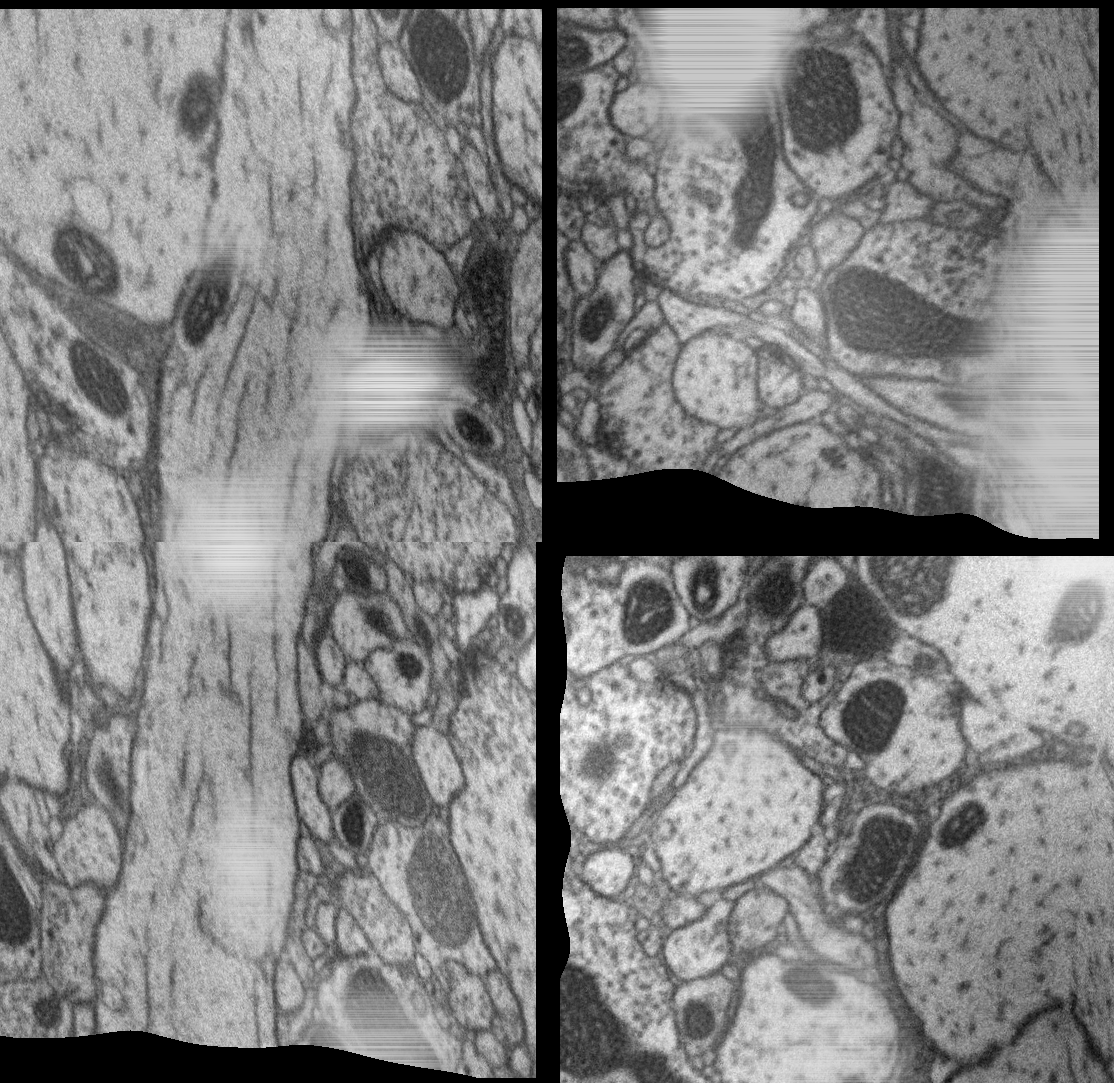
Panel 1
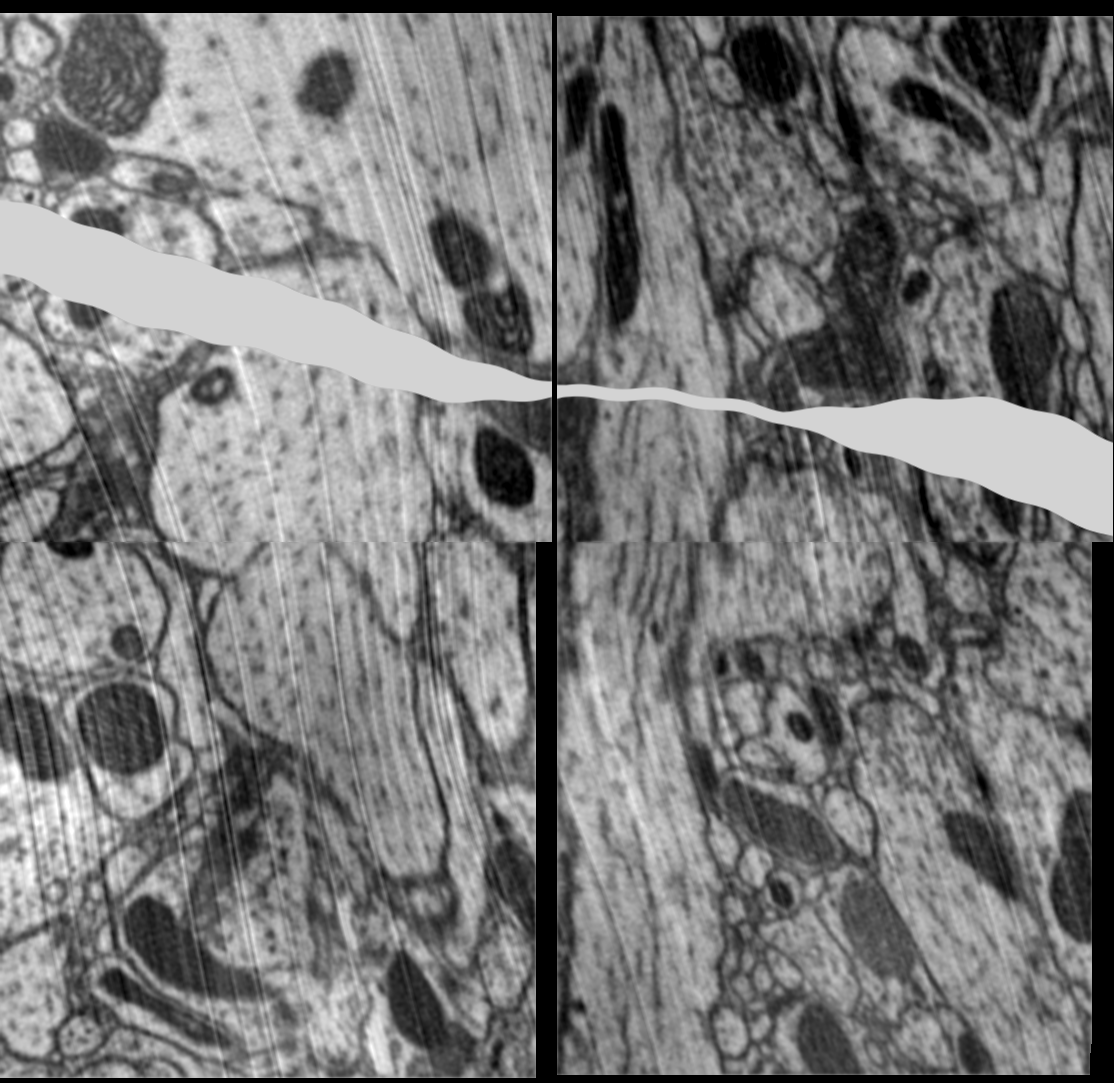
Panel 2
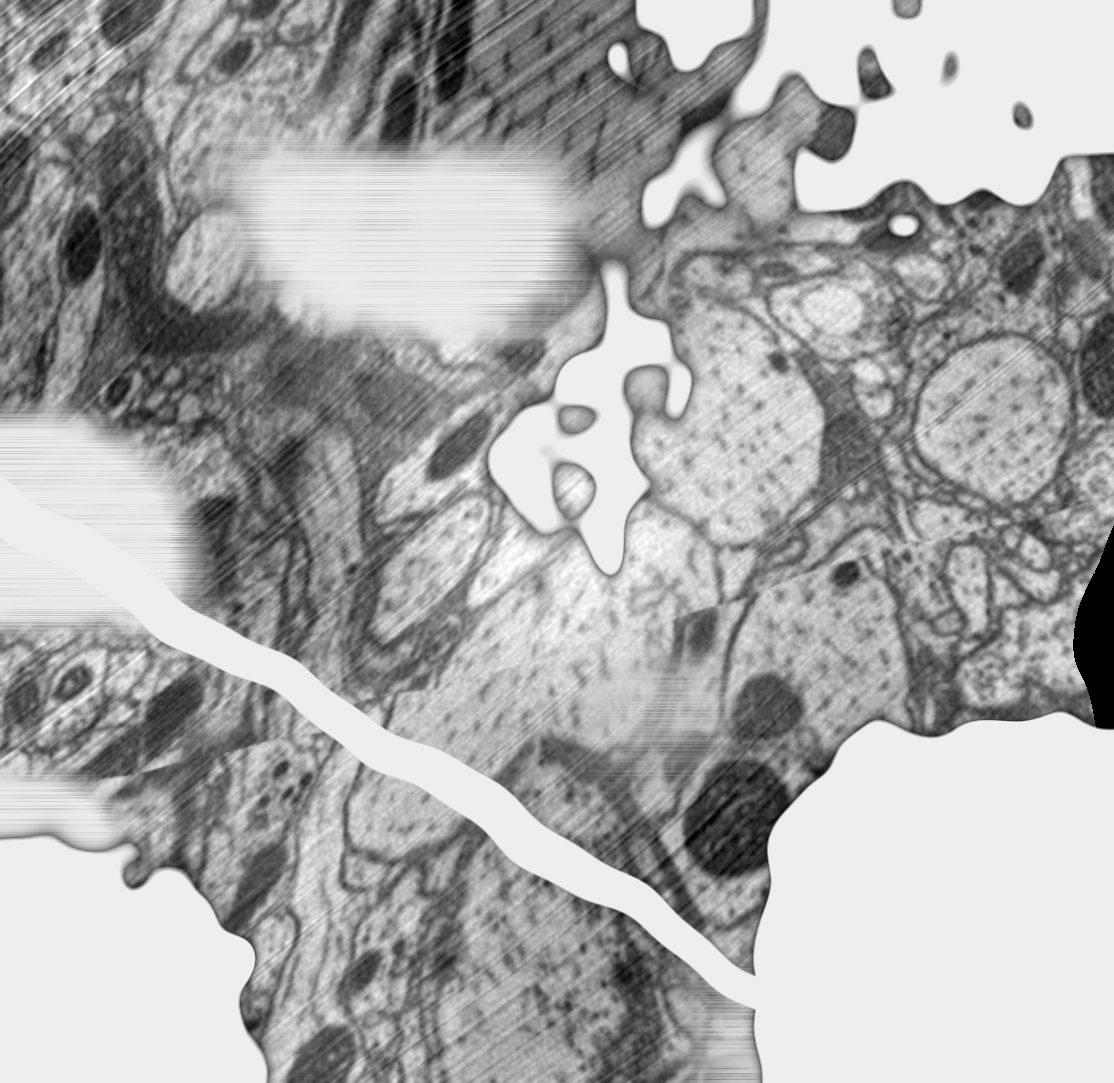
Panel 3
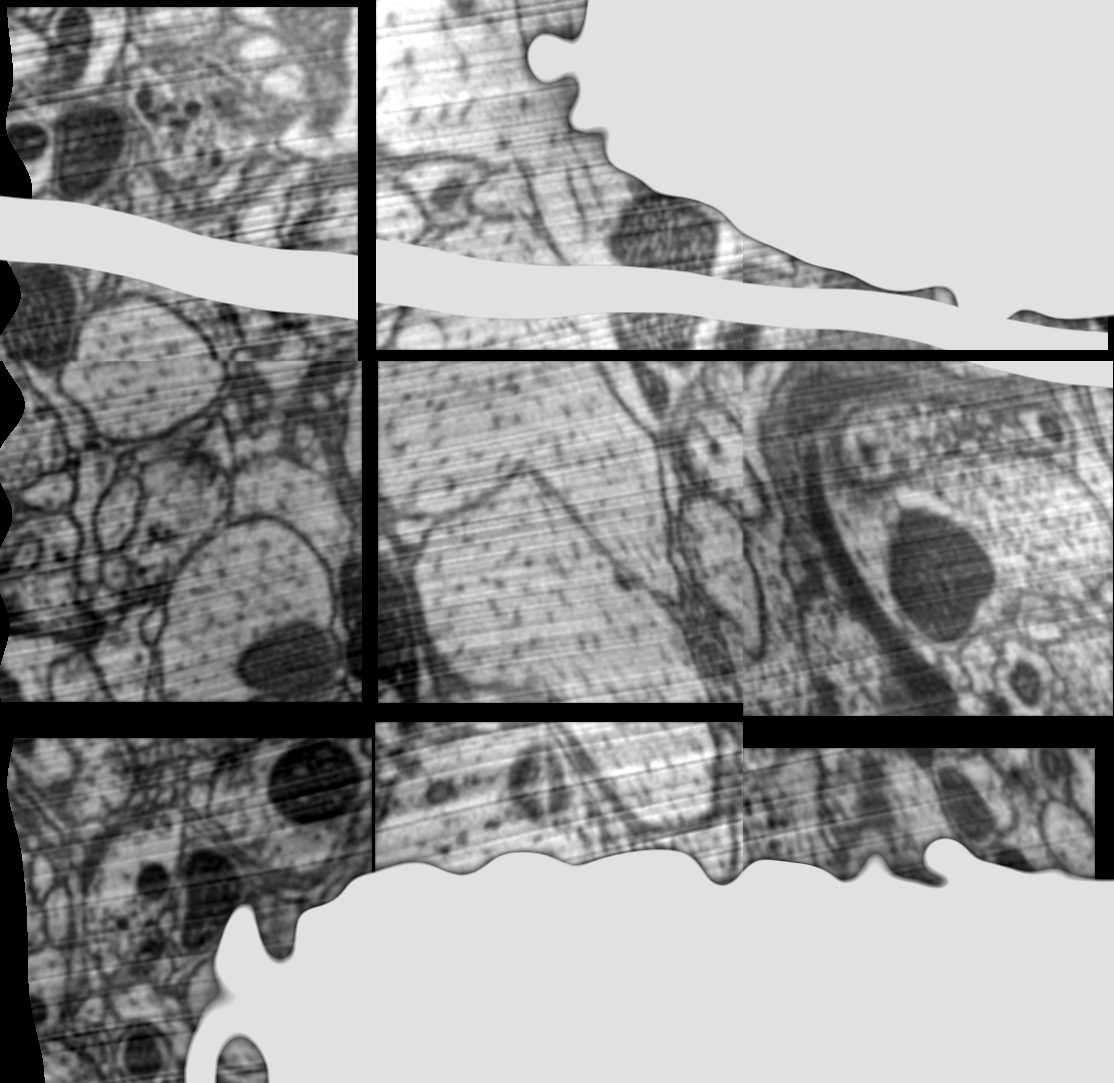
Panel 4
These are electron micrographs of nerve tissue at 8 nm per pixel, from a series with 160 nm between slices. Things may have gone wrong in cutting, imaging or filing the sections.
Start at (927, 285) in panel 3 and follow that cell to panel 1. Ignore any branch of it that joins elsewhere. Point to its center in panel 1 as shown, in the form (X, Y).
(800, 639)

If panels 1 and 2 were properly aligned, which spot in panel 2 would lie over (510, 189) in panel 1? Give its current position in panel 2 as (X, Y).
(863, 170)

